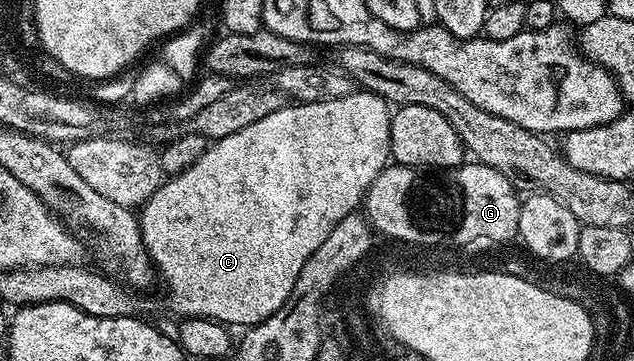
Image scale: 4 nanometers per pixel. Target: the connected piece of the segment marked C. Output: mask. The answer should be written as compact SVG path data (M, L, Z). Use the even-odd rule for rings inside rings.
M357 91L342 99L329 101L288 103L283 109L266 115L266 119L258 119L258 123L250 123L250 127L242 127L242 131L234 135L226 135L220 141L212 141L202 159L198 159L184 172L169 176L139 210L138 220L144 246L152 257L152 264L156 267L159 280L168 284L168 301L172 304L173 311L180 313L181 318L208 317L228 327L233 327L232 325L251 327L274 315L274 311L278 311L278 307L286 303L290 291L294 291L294 283L298 283L298 275L302 267L306 267L306 259L310 259L310 255L314 255L314 251L322 247L322 239L326 239L326 235L330 235L330 231L334 231L334 227L338 227L338 223L342 223L346 215L361 208L370 183L374 183L377 175L389 164L392 155L391 122L389 102L377 93L367 91Z

